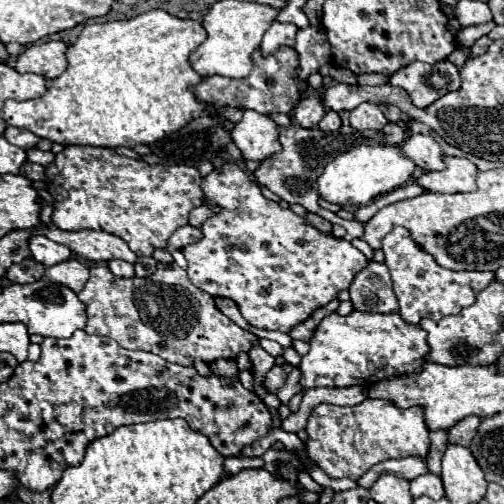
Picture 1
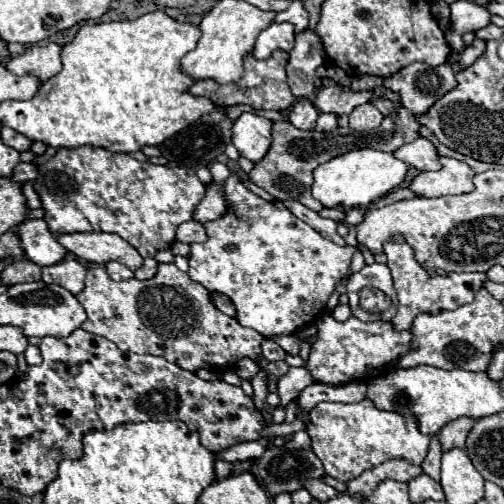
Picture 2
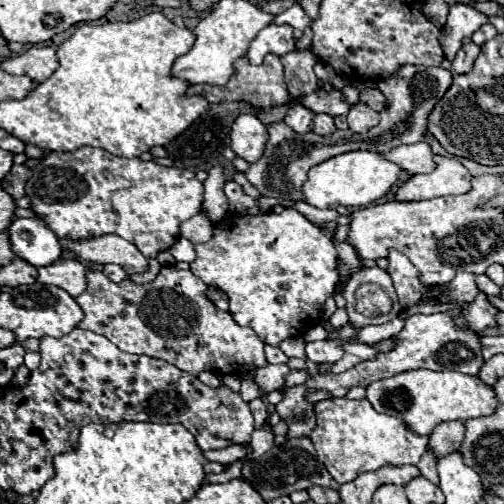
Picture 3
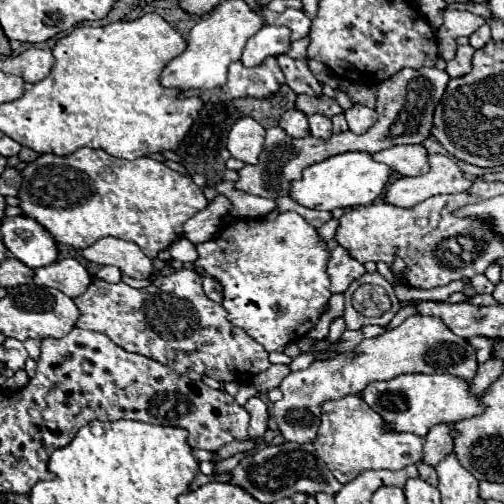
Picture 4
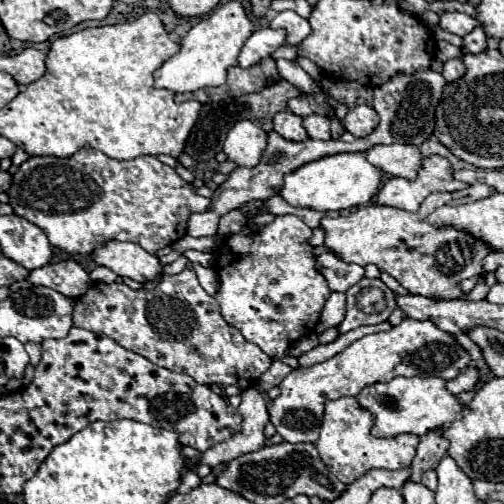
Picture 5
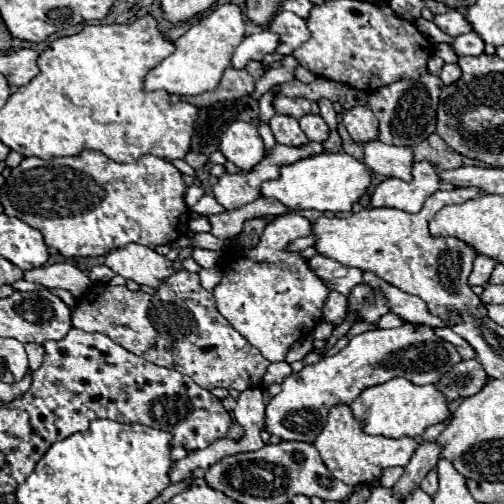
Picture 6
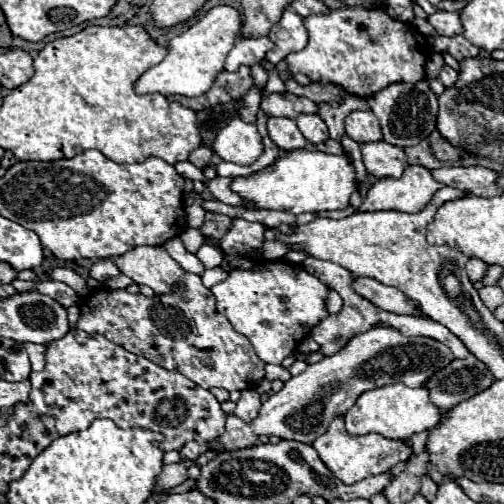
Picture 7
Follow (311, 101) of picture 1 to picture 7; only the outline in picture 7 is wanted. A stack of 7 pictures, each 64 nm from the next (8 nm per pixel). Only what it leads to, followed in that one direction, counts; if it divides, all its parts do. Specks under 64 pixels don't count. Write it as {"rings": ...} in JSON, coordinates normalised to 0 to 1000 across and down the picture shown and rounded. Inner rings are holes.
{"rings":[[[532,234],[528,254],[532,270],[556,298],[575,302],[611,290],[611,278],[603,278],[599,262],[587,254],[587,242],[575,234]]]}

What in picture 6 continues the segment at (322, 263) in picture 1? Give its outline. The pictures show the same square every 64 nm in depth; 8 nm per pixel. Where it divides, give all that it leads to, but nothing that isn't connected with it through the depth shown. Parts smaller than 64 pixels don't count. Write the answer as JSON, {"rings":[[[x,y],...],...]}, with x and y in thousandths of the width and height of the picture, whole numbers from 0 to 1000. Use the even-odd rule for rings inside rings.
{"rings":[[[567,425],[540,437],[516,484],[500,496],[460,500],[444,520],[444,552],[421,575],[433,619],[504,687],[532,718],[560,718],[575,687],[607,671],[639,631],[651,567],[611,532],[591,500],[567,500],[567,484],[611,468],[615,437],[595,425]]]}

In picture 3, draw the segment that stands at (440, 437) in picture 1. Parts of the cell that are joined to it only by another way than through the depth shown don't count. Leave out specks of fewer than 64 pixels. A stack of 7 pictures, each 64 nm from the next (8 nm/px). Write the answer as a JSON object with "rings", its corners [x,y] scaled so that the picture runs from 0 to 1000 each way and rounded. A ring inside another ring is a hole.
{"rings":[[[849,893],[837,909],[833,909],[833,917],[825,921],[829,929],[833,929],[833,940],[841,944],[841,948],[849,948],[853,956],[861,956],[861,960],[869,960],[869,937],[865,937],[865,909],[857,905],[857,897]]]}

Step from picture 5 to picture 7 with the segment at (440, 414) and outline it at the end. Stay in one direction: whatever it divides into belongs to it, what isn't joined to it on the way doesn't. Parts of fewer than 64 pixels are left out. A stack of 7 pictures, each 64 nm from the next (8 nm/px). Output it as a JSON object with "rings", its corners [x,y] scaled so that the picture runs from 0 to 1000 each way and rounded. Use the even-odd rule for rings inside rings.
{"rings":[[[778,762],[722,778],[714,794],[683,821],[687,857],[694,865],[722,865],[746,857],[774,873],[810,873],[817,861],[861,849],[873,837],[873,813],[849,794],[845,770],[810,770],[802,762]]]}

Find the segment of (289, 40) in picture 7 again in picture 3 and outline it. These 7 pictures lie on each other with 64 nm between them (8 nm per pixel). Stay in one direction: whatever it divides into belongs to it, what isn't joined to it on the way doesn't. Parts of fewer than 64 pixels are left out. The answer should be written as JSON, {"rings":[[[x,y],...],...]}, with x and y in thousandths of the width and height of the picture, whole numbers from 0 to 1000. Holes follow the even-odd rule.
{"rings":[[[587,8],[587,12],[563,20],[560,28],[552,28],[552,32],[544,36],[544,44],[548,44],[548,48],[575,48],[575,52],[583,56],[583,75],[591,79],[591,75],[599,71],[599,63],[607,60],[607,52],[615,52],[619,40],[615,40],[611,28],[599,20],[599,12]]]}

